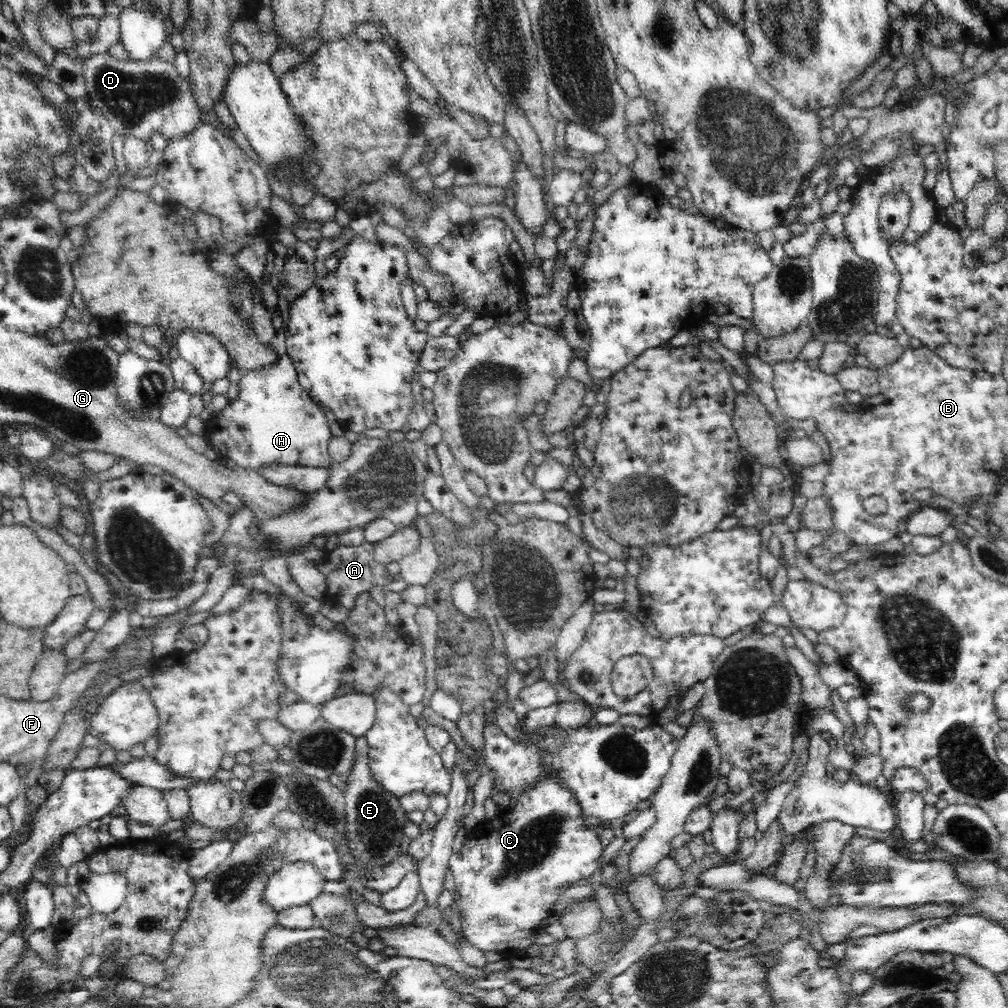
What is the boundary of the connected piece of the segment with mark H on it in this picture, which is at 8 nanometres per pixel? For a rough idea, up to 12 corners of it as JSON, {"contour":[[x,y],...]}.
{"contour":[[290,356],[206,422],[220,459],[330,468],[334,434]]}

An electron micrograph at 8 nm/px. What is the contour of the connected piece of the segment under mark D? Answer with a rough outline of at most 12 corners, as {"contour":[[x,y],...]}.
{"contour":[[157,56],[84,59],[85,101],[115,133],[184,137],[203,110]]}

